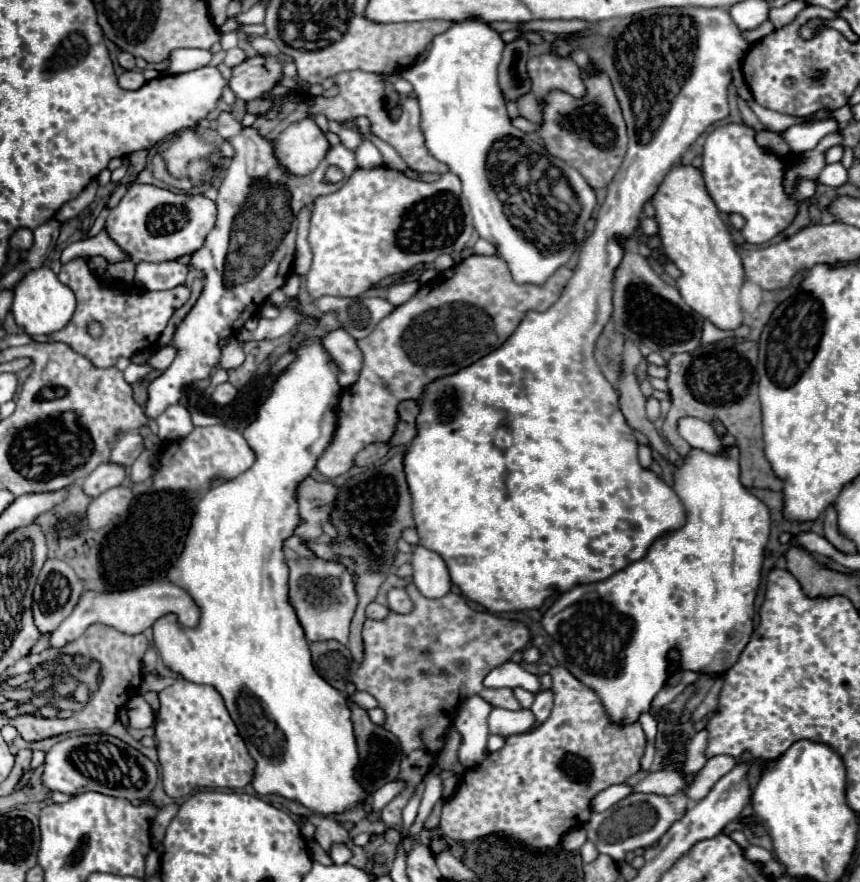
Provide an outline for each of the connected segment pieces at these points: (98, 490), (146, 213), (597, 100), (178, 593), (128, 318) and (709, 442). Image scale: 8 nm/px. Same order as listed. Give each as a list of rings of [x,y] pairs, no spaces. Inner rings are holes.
[[[104,463],[100,467],[96,467],[84,481],[82,481],[82,489],[88,497],[98,497],[102,495],[106,489],[118,487],[122,485],[126,477],[126,469],[122,465],[114,465],[114,463]]]
[[[134,183],[122,201],[110,209],[106,229],[110,237],[132,255],[130,261],[108,265],[108,273],[118,281],[132,281],[138,261],[174,261],[198,251],[216,223],[216,203],[204,195],[180,195],[154,185]]]
[[[600,69],[594,75],[582,71],[588,93],[582,99],[574,99],[566,93],[552,91],[544,99],[544,123],[540,125],[538,135],[546,143],[546,151],[576,171],[588,181],[590,187],[606,187],[612,181],[612,175],[622,165],[626,155],[626,123],[622,119],[620,105],[616,101],[612,83],[606,73]]]
[[[152,581],[148,585],[138,585],[136,589],[124,589],[124,591],[112,591],[112,593],[86,591],[80,597],[74,611],[70,613],[70,617],[64,619],[60,623],[60,627],[52,633],[52,647],[64,647],[64,645],[72,643],[94,623],[102,623],[102,625],[114,627],[122,633],[136,635],[136,633],[142,633],[144,629],[152,627],[152,623],[166,613],[176,613],[180,623],[188,625],[188,627],[194,627],[200,617],[200,611],[196,607],[196,603],[192,601],[192,597],[184,589],[180,589],[178,585],[168,583],[168,581]]]
[[[84,257],[72,259],[62,265],[58,279],[74,291],[78,307],[70,323],[64,329],[52,333],[52,341],[62,341],[70,345],[76,353],[88,357],[96,367],[112,367],[120,357],[132,357],[136,351],[154,345],[164,331],[168,319],[172,317],[174,309],[182,307],[190,297],[190,289],[184,285],[178,285],[168,291],[146,291],[138,287],[122,287],[122,291],[118,291],[116,285],[102,285],[96,273],[90,271],[88,259]],[[90,321],[102,323],[102,337],[94,339],[88,335]]]
[[[684,417],[678,421],[678,433],[694,447],[702,449],[712,455],[726,453],[728,447],[736,445],[736,439],[730,433],[720,435],[710,423],[696,419],[696,417]]]

